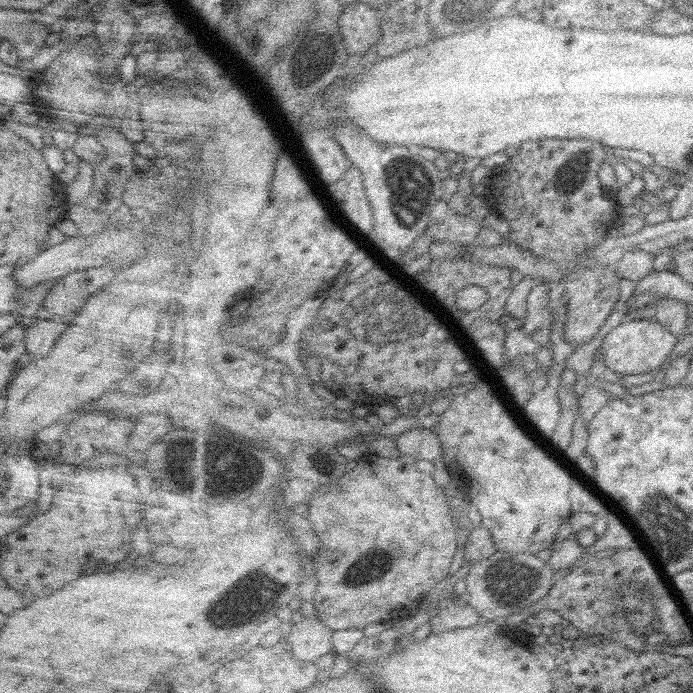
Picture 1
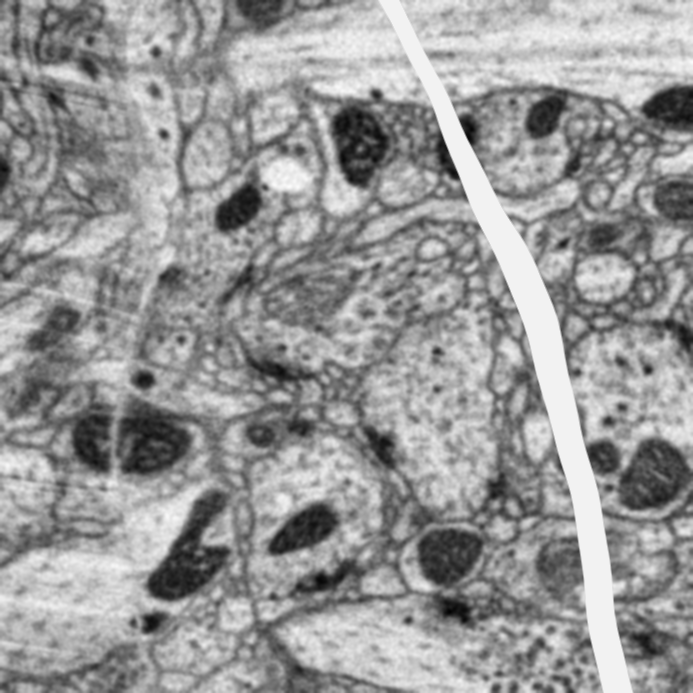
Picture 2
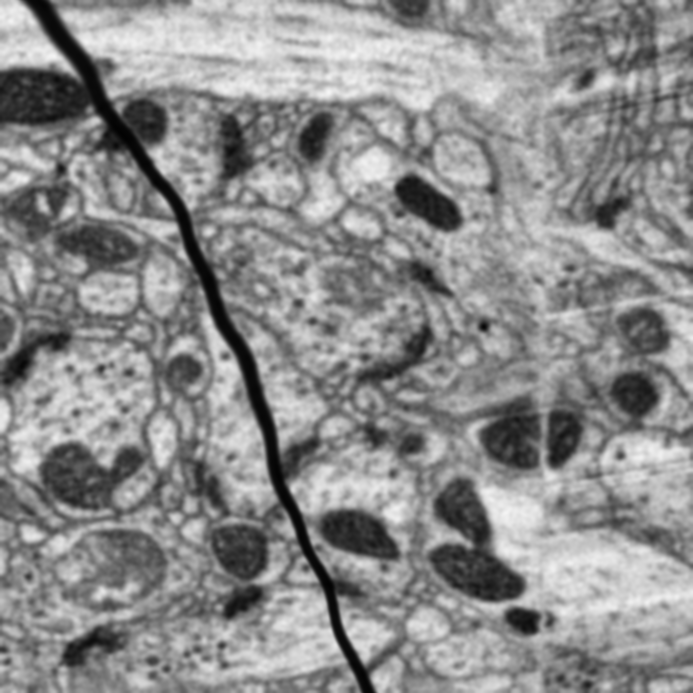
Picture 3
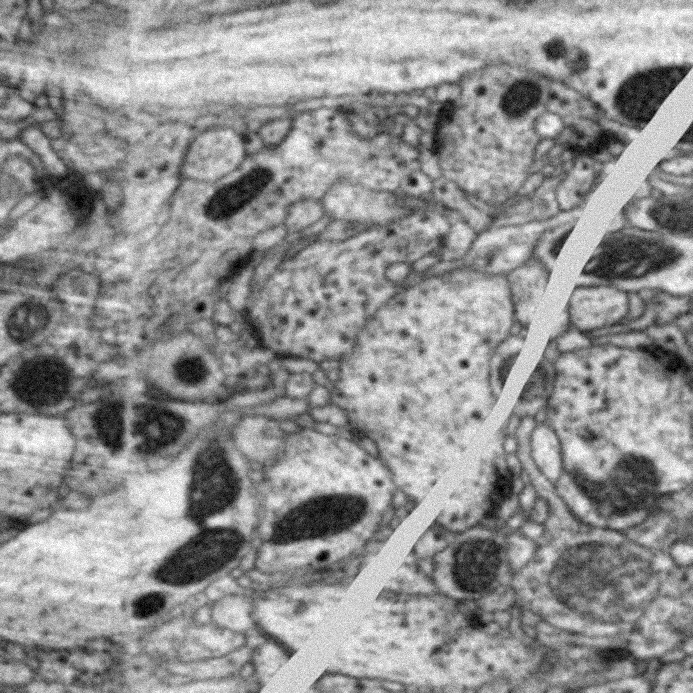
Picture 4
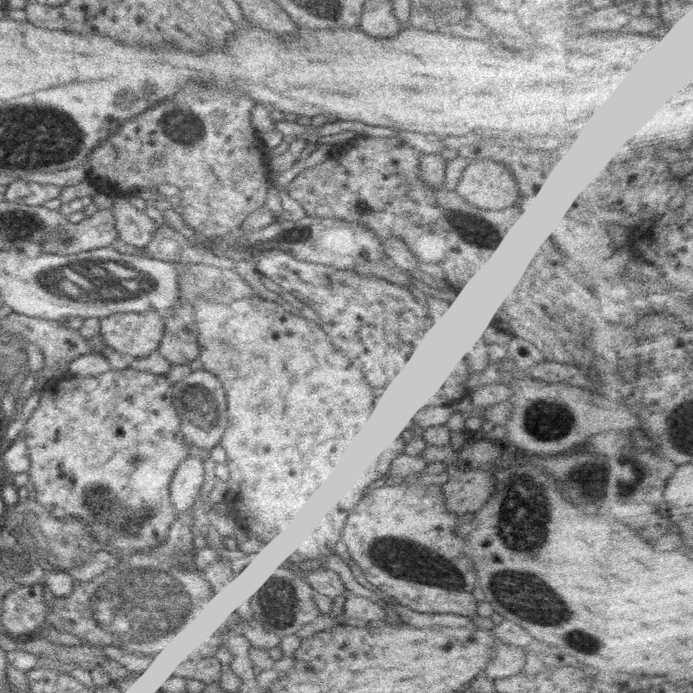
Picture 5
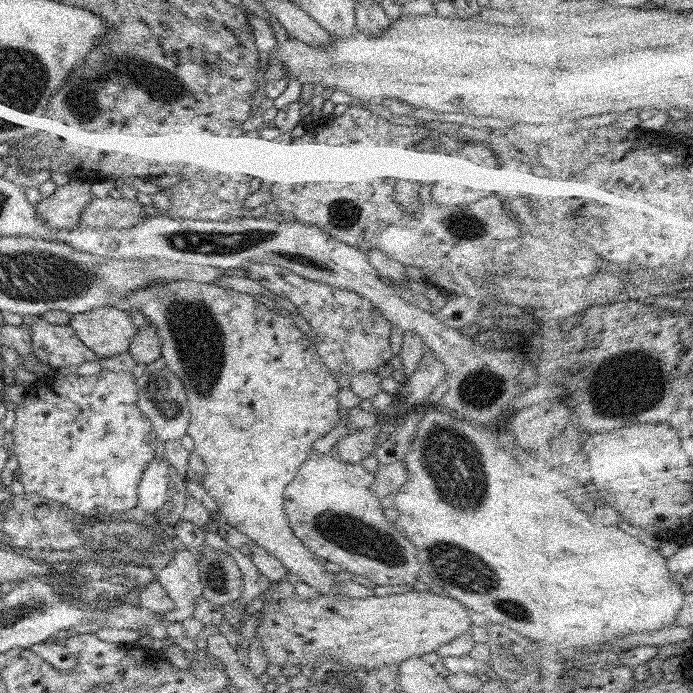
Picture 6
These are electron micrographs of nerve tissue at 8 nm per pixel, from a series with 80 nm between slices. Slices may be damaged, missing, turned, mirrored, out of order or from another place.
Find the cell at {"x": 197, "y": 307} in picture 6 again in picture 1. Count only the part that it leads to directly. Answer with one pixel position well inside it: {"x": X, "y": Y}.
{"x": 507, "y": 441}

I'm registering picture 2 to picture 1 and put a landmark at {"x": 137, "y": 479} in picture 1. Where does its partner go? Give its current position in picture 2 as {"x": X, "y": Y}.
{"x": 48, "y": 460}

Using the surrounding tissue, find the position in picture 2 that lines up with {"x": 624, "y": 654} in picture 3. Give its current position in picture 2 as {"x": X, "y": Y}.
{"x": 69, "y": 658}

